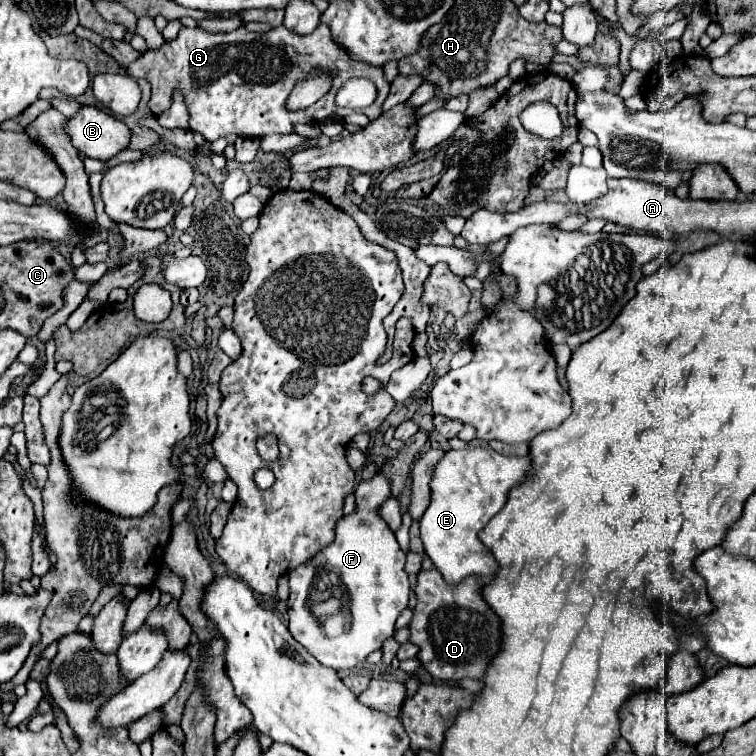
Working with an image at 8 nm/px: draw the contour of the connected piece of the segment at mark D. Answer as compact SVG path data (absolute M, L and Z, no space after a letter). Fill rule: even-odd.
M436 569L418 573L418 585L416 585L418 605L414 607L414 617L410 621L410 643L420 647L418 659L422 661L422 667L430 671L436 679L452 681L452 683L466 677L482 679L494 657L500 653L502 621L482 597L482 587L484 587L482 577L470 576L466 581L462 581L462 585L446 585L442 573L438 573Z

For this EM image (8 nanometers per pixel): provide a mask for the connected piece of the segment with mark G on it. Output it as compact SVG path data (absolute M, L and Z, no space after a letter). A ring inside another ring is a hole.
M326 25L310 35L298 35L286 27L276 27L268 33L250 33L238 27L230 33L208 33L200 27L182 27L174 41L166 41L156 51L142 53L128 65L130 77L144 77L152 85L152 97L148 109L154 115L164 113L178 89L184 95L184 103L190 113L190 129L202 133L210 143L222 135L234 133L240 137L266 137L272 133L294 133L298 123L324 121L328 117L346 117L348 109L340 109L334 103L334 95L342 81L350 77L368 77L378 87L378 99L366 107L366 117L372 121L382 113L382 105L390 93L390 83L384 77L382 67L352 59L348 51L332 39ZM314 71L328 71L332 77L330 91L312 107L298 115L284 109L286 97L296 83L310 79Z

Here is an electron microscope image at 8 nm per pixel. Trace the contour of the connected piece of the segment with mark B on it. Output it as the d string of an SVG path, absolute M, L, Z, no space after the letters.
M82 105L62 129L80 153L94 159L110 159L130 141L130 129L94 105Z

